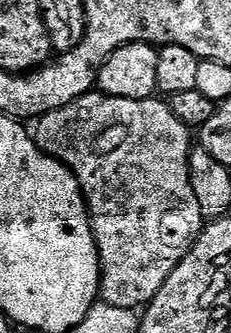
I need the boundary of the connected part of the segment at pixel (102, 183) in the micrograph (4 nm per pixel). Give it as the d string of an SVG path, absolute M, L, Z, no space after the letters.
M90 92L84 94L82 98L76 98L63 108L47 111L35 122L35 126L37 126L35 137L38 148L44 150L51 157L59 159L79 180L85 203L89 206L89 219L93 225L93 235L101 261L101 293L99 298L100 301L111 304L115 308L140 311L148 306L151 299L159 292L159 288L163 288L163 284L167 284L167 276L171 276L171 272L175 272L179 260L183 260L183 256L187 256L193 242L201 235L203 211L199 208L199 200L195 200L195 188L191 188L191 180L189 179L189 155L194 149L195 142L194 139L193 142L189 139L190 127L185 126L183 120L179 120L179 116L175 116L172 105L168 101L160 102L160 100L165 101L157 96L143 100L127 100L126 98L113 98L109 94L100 92Z

